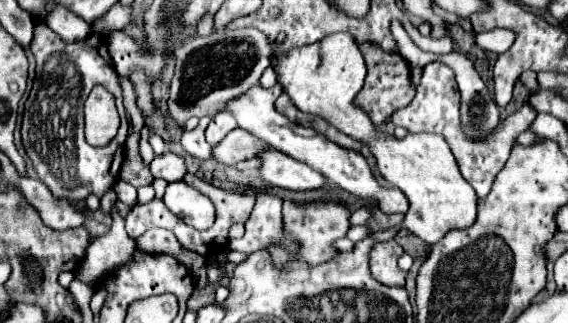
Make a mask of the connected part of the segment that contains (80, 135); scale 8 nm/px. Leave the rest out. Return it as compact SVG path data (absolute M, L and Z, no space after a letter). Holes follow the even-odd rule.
M36 21L34 39L30 49L36 57L36 79L30 97L24 105L22 117L22 145L38 173L38 179L46 183L52 195L60 201L82 203L88 195L102 195L114 187L120 175L124 159L124 141L128 137L128 115L122 105L122 93L118 75L108 55L108 43L102 35L92 33L84 41L64 43L46 23ZM102 85L114 97L122 119L118 137L108 147L92 147L84 139L84 103L90 91Z

